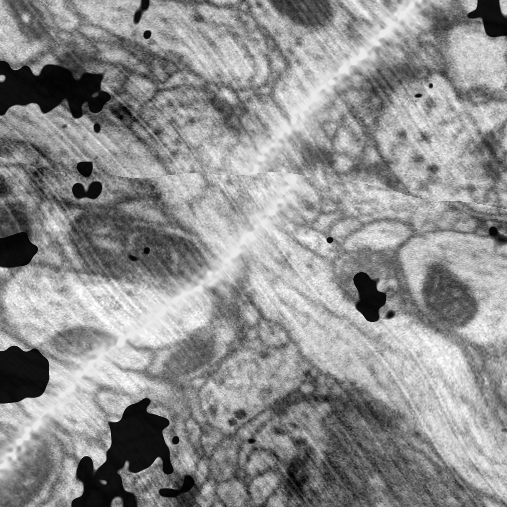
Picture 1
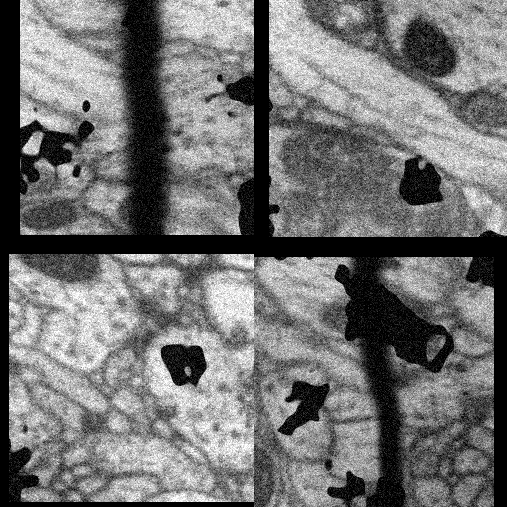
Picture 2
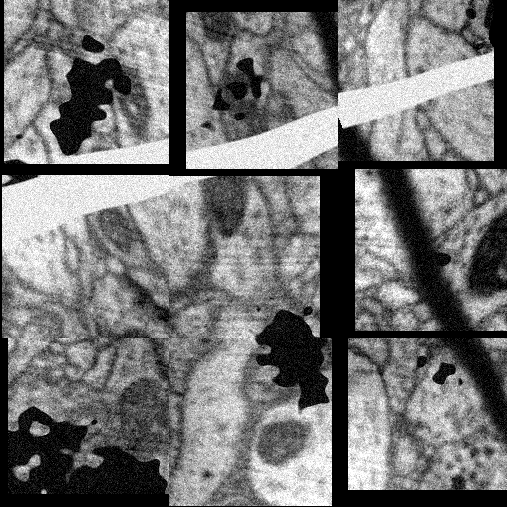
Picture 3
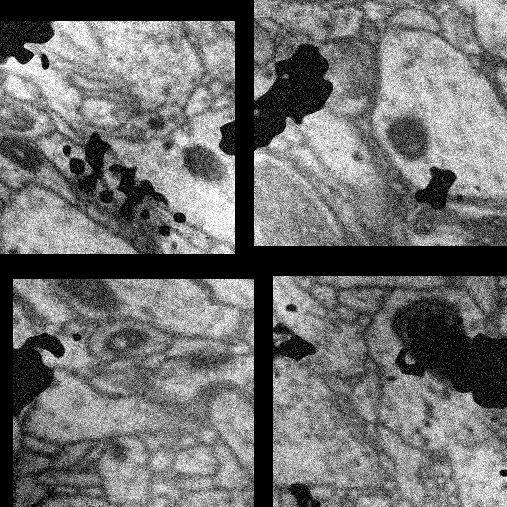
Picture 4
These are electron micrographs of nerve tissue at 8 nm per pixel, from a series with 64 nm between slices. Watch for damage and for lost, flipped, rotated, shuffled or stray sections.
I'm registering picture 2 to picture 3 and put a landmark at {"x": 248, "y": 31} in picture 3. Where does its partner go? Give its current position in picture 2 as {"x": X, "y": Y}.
{"x": 86, "y": 189}

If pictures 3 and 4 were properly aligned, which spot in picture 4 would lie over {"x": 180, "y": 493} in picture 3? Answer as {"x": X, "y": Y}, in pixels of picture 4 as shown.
{"x": 369, "y": 230}

